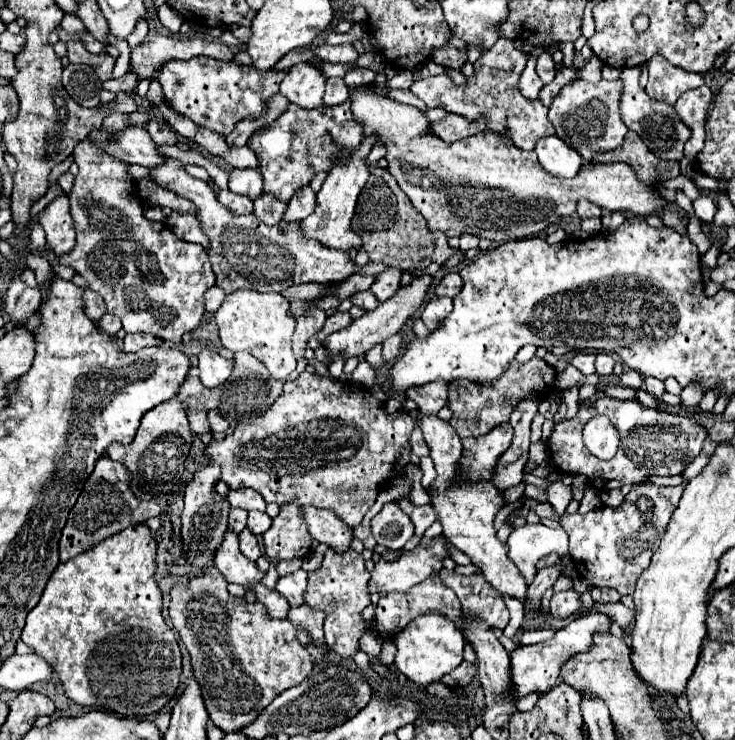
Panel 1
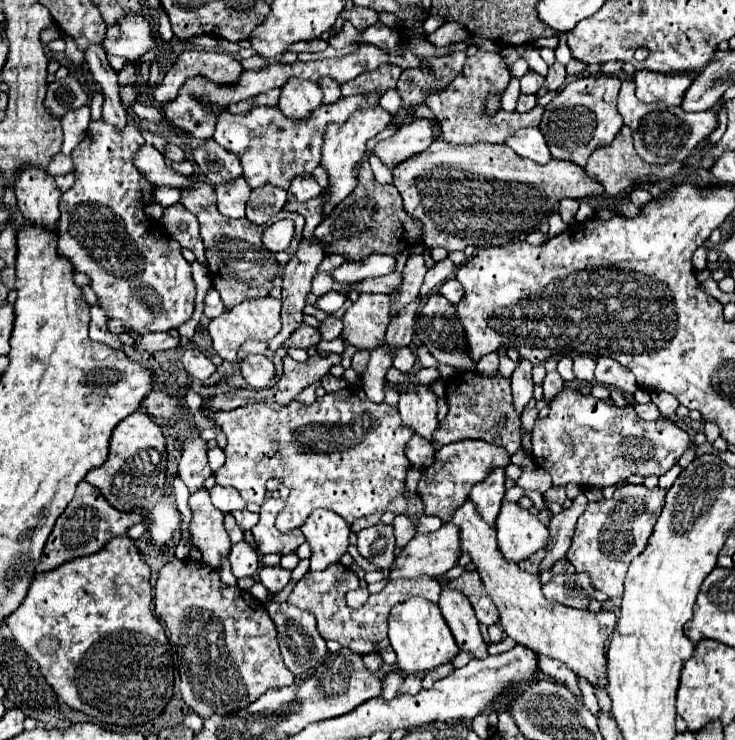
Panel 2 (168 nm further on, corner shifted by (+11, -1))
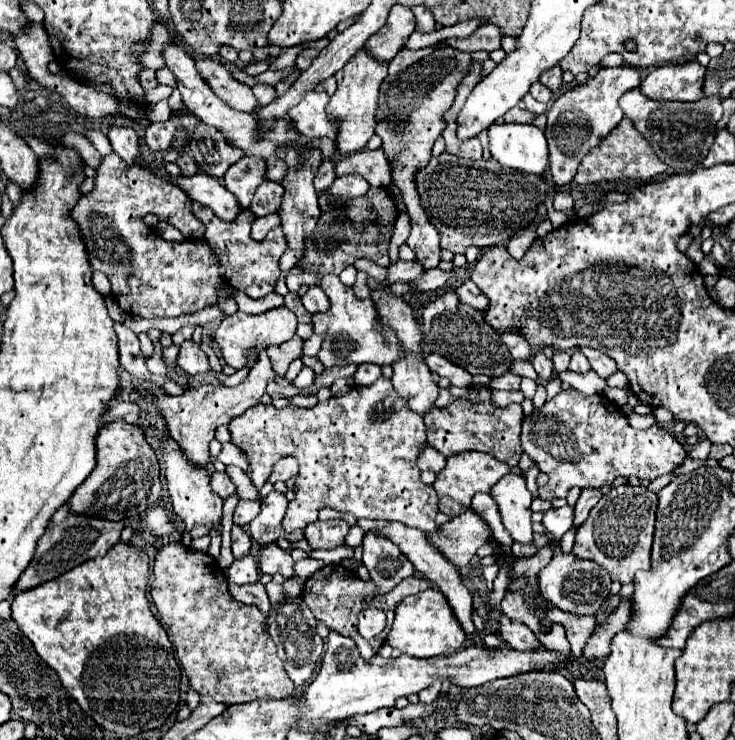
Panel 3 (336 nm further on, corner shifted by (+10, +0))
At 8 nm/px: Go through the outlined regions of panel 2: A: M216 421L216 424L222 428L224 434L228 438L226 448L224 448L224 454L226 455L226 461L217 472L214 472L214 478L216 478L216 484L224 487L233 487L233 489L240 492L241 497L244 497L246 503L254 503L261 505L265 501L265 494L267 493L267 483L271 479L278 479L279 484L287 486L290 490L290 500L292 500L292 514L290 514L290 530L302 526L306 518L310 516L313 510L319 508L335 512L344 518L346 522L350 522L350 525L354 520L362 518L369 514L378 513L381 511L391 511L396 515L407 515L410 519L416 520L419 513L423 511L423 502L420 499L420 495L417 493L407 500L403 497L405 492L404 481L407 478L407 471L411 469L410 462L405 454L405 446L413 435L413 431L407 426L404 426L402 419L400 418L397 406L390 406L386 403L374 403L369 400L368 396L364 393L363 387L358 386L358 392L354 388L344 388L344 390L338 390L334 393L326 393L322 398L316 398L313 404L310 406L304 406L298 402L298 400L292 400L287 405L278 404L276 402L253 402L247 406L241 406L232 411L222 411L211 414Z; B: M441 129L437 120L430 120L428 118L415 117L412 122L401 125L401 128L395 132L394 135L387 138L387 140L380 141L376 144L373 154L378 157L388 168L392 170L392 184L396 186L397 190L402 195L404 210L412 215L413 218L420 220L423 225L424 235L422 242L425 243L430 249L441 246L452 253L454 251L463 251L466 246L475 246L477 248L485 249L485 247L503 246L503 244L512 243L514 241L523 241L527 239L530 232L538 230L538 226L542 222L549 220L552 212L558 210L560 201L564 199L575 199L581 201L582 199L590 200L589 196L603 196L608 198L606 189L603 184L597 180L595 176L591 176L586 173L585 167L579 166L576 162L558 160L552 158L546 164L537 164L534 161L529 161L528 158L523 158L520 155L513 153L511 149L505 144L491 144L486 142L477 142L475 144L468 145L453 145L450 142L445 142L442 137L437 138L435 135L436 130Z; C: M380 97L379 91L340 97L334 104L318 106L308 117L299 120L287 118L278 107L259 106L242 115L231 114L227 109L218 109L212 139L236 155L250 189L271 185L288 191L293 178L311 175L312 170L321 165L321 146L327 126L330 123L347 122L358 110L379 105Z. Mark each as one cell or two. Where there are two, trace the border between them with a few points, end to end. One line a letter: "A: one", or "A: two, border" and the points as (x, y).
A: one
B: two, border (436, 139), (425, 150), (414, 153), (391, 169)
C: one

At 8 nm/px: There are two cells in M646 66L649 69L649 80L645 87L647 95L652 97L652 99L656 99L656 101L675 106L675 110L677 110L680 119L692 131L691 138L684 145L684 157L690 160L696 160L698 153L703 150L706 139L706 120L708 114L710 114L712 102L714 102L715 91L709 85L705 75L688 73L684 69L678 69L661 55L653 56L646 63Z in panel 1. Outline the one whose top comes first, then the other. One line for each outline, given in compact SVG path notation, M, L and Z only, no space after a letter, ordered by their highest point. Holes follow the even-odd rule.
M661 55L653 56L646 66L649 69L649 80L645 87L647 95L672 106L686 91L708 83L705 75L678 69Z
M709 83L686 91L675 102L675 110L685 125L689 126L692 134L684 145L684 157L696 160L698 153L703 150L706 139L705 125L714 102L715 91Z

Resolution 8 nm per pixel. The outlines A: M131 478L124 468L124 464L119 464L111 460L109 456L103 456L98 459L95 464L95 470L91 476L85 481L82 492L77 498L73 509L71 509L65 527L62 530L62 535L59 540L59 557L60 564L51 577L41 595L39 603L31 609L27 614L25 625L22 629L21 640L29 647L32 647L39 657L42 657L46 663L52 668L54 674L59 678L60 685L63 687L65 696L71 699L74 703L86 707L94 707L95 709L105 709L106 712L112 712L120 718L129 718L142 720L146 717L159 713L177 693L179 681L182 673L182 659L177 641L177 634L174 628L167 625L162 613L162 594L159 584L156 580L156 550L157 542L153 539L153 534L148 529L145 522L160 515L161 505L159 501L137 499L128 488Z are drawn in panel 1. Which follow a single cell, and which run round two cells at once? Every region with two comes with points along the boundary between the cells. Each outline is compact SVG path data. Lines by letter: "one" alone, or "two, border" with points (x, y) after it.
A: two, border (144, 524), (133, 524), (124, 528), (101, 540), (88, 551), (60, 562)

